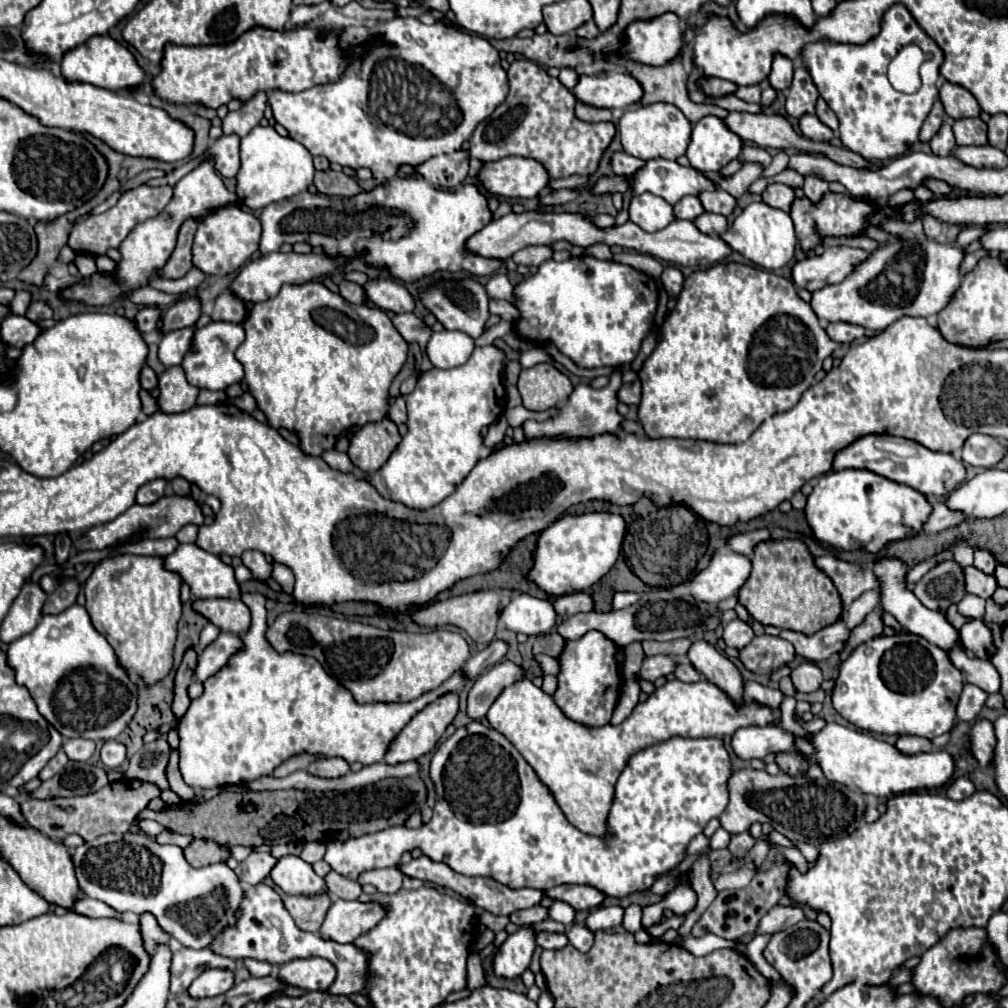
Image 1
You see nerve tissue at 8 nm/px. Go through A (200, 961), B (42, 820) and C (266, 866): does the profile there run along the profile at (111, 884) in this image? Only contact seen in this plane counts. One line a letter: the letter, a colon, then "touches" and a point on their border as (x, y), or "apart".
A: touches (193, 947)
B: touches (106, 833)
C: touches (237, 877)

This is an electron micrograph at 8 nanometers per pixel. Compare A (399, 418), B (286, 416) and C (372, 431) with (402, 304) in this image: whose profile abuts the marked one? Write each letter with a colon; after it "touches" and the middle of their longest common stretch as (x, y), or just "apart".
A: apart
B: touches (376, 306)
C: apart

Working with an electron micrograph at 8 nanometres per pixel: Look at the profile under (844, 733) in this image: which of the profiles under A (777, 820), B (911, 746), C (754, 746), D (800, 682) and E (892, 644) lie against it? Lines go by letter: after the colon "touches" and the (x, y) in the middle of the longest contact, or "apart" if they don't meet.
A: touches (846, 785)
B: touches (912, 753)
C: touches (792, 743)
D: apart
E: touches (866, 731)

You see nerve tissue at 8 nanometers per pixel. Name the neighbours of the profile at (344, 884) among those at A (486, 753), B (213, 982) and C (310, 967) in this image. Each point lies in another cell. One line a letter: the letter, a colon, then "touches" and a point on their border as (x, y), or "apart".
A: touches (343, 875)
B: apart
C: apart

